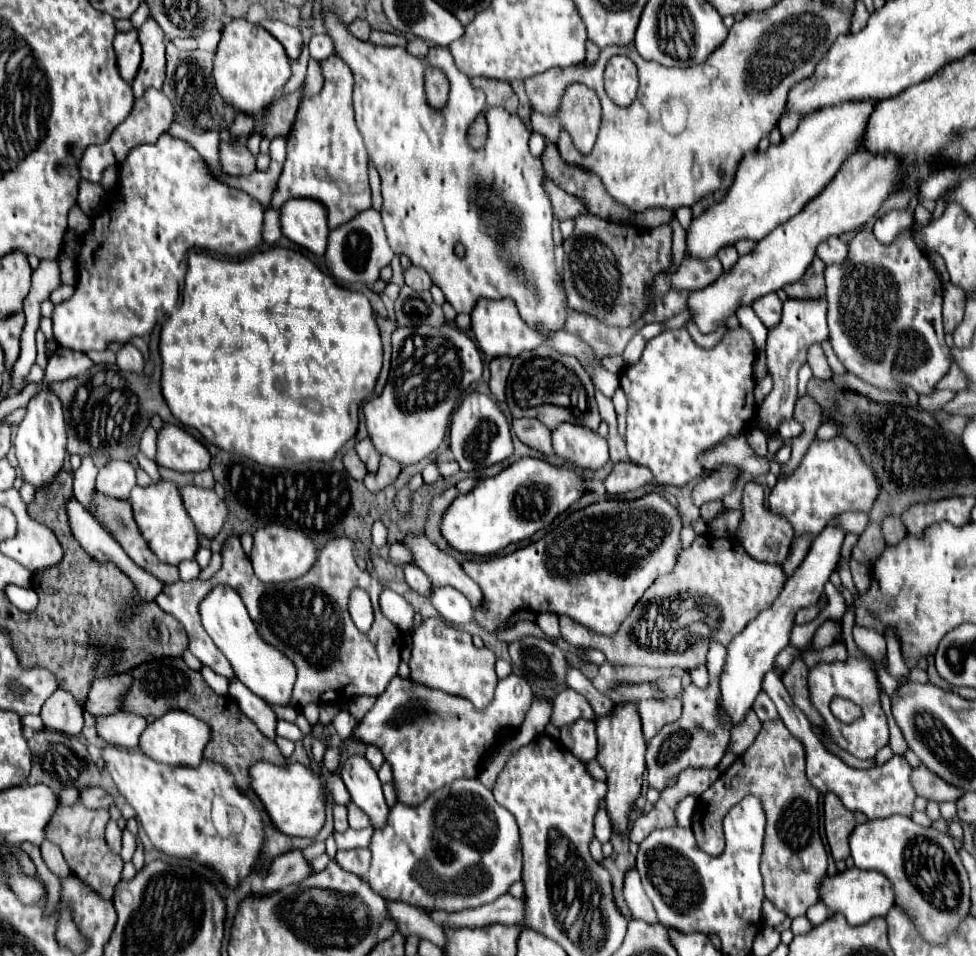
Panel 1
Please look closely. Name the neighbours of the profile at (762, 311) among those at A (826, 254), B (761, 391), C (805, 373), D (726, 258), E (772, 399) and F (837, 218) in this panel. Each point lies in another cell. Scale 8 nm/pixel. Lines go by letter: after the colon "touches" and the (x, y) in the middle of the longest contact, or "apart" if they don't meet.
A: apart
B: apart
C: apart
D: apart
E: touches (780, 319)
F: touches (762, 296)

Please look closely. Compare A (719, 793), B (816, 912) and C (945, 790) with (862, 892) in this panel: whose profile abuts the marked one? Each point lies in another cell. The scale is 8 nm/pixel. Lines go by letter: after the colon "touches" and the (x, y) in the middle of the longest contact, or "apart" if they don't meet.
A: touches (817, 889)
B: touches (825, 907)
C: apart

